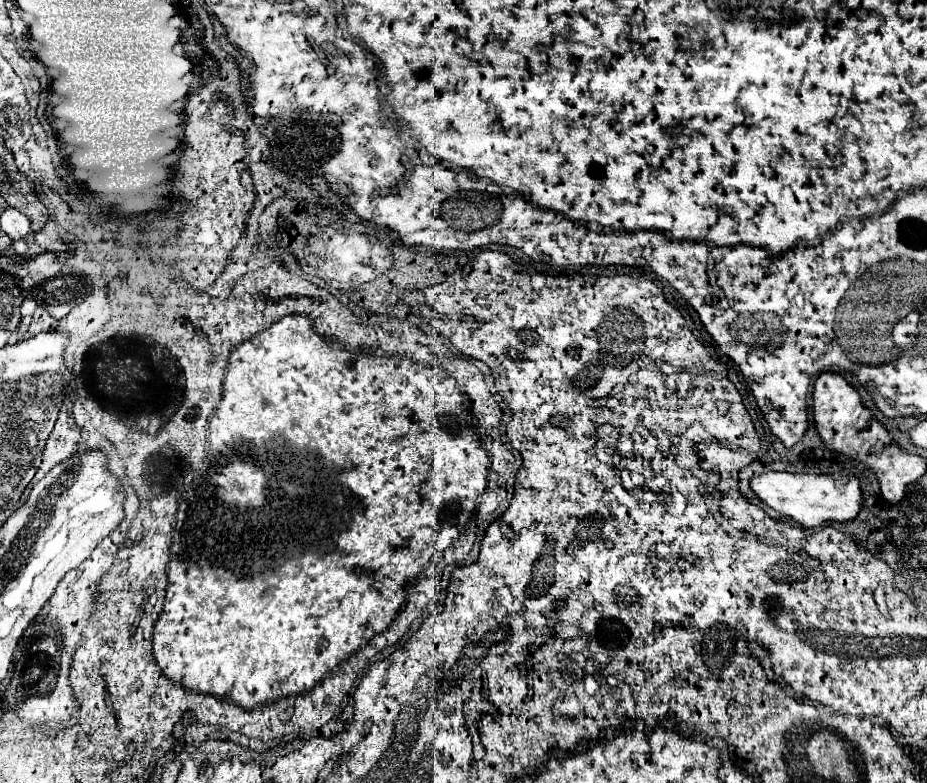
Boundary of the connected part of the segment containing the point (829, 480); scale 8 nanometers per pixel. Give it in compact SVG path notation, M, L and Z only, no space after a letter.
M767 472L749 478L749 486L763 504L777 510L781 516L795 520L803 528L815 528L825 522L847 522L853 520L863 508L859 480L845 472L835 472L835 474Z

